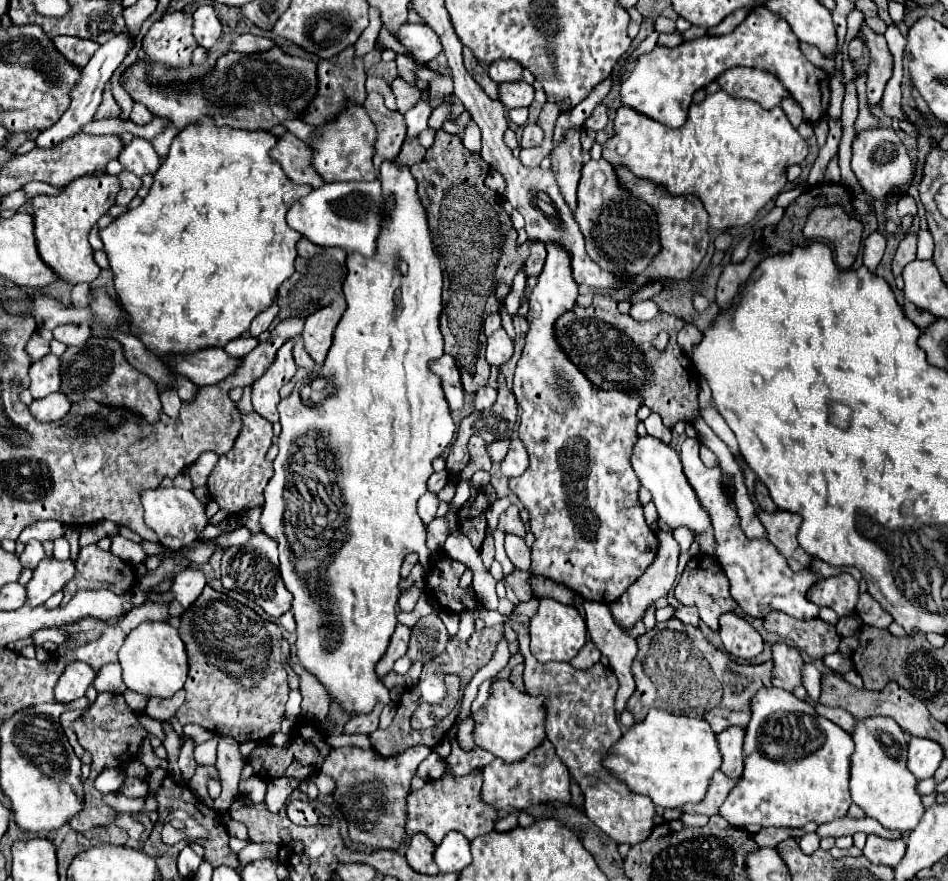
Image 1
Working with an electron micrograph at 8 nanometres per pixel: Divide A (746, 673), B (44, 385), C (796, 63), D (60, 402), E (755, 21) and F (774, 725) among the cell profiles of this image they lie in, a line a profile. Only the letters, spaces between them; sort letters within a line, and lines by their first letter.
A
B
C E
D
F

